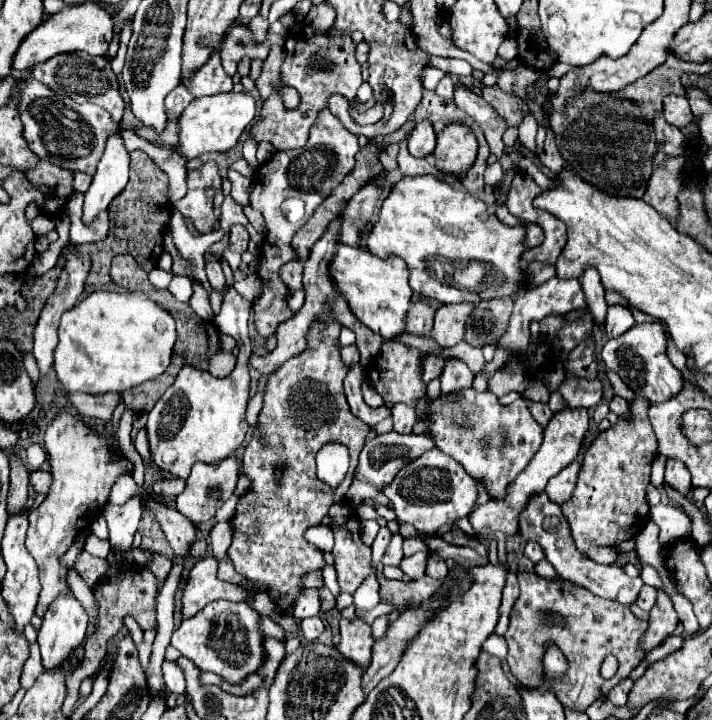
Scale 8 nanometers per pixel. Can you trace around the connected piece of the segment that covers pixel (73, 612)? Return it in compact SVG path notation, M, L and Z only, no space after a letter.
M71 592L49 604L37 636L45 670L53 670L69 658L77 644L85 640L87 624L87 612Z

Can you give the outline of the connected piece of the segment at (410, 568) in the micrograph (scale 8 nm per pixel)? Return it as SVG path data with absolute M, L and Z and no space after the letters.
M417 552L413 556L407 556L399 562L399 568L403 570L405 576L411 580L419 580L425 576L425 564L427 564L427 552Z

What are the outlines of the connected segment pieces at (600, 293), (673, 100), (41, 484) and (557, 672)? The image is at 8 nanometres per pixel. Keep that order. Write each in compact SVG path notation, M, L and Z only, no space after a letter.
M593 268L585 270L585 274L581 274L579 280L581 280L581 288L583 288L583 292L585 292L587 306L589 306L589 310L593 312L595 322L605 320L605 314L607 314L605 288L601 286L601 278L599 278L597 270L593 270Z
M673 94L665 96L663 114L665 114L665 119L669 124L679 129L693 121L693 114L685 96L673 96Z
M35 470L35 472L31 472L31 484L33 484L33 488L35 488L35 492L37 494L47 494L49 492L49 486L51 486L51 474L49 472L45 472L45 470Z
M549 646L549 650L543 656L543 666L545 678L559 678L567 670L567 660L557 646Z

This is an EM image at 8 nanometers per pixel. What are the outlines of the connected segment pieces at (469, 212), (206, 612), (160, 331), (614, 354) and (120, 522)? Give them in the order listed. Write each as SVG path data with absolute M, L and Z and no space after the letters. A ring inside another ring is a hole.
M405 176L393 186L391 194L383 200L379 220L367 238L367 250L381 258L391 254L403 258L411 272L409 284L413 292L441 304L477 304L489 298L515 296L521 290L521 282L525 284L525 270L521 266L521 254L527 250L525 228L505 226L483 200L469 192L459 192L433 176ZM471 260L497 268L503 274L503 282L499 282L491 292L469 292L457 288L453 284L451 270L457 262Z
M217 600L217 602L211 602L209 606L205 606L203 610L199 610L193 618L183 620L181 626L171 636L171 646L177 648L185 658L195 662L195 666L201 672L213 672L229 684L241 684L247 676L255 674L259 670L261 662L265 660L265 648L261 646L261 642L265 642L265 636L261 634L259 620L261 620L261 616L249 604Z
M95 290L63 314L53 366L57 378L71 394L125 392L167 370L175 340L175 320L149 296L141 292Z
M657 322L637 324L627 334L609 340L603 346L603 362L609 370L619 374L619 378L635 394L649 400L649 404L659 404L677 396L683 386L681 370L677 370L665 354L665 332L663 332L663 326Z
M133 496L133 500L121 504L121 506L105 506L105 520L109 528L109 544L115 552L131 550L133 534L137 532L137 524L141 520L143 512L143 500L139 496Z

